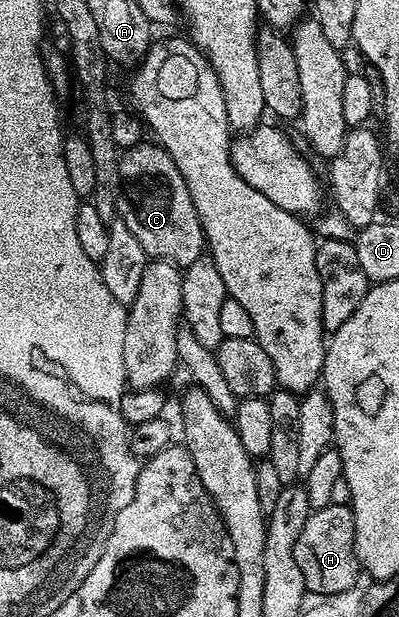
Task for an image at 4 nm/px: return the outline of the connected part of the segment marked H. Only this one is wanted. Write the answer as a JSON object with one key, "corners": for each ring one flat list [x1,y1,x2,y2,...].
{"corners":[[326,505,312,509,295,547,297,564,304,575,308,594,320,593,320,598,335,599,347,593,361,577,361,566,355,554,355,516,350,505]]}

